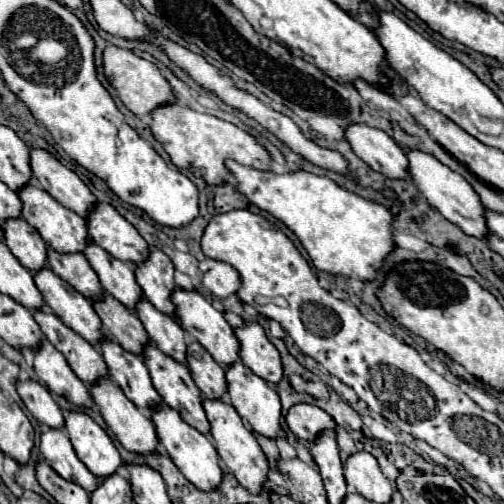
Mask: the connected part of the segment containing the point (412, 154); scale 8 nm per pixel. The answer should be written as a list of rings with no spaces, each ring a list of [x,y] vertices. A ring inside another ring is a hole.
[[[406,151],[410,161],[410,175],[412,181],[418,185],[418,191],[428,199],[428,203],[438,209],[448,221],[458,225],[466,235],[486,239],[488,237],[488,225],[484,217],[484,205],[480,201],[480,195],[474,191],[474,187],[456,171],[440,163],[436,157],[422,153],[422,151]]]

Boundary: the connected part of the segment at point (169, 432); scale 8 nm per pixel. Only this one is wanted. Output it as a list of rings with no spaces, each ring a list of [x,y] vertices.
[[[160,403],[156,407],[152,407],[152,421],[156,427],[156,435],[160,439],[160,443],[166,447],[170,459],[174,461],[174,465],[180,469],[180,473],[184,473],[184,477],[196,485],[202,491],[212,491],[218,487],[220,479],[222,479],[222,467],[220,467],[220,459],[218,453],[214,449],[214,445],[206,439],[206,435],[202,435],[198,429],[190,427],[180,413],[176,413],[176,409],[168,407],[166,403]]]

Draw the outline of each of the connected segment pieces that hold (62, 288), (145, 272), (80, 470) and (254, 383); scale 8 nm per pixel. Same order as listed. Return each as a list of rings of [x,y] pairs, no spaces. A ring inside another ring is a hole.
[[[40,269],[40,273],[34,273],[34,283],[42,293],[44,305],[48,305],[52,313],[64,321],[64,325],[74,329],[92,345],[98,345],[104,335],[102,323],[86,297],[80,297],[68,281],[56,277],[50,269]]]
[[[150,247],[152,253],[148,255],[148,261],[140,261],[140,265],[134,267],[136,283],[142,287],[146,299],[164,313],[174,313],[174,305],[170,301],[170,293],[176,287],[174,285],[174,265],[164,251],[158,247]]]
[[[44,429],[40,435],[40,453],[46,463],[66,481],[74,481],[88,493],[96,489],[98,477],[88,471],[88,467],[76,457],[68,435],[62,429]]]
[[[236,361],[236,363],[230,363],[226,367],[226,383],[228,383],[228,395],[230,395],[234,409],[238,411],[238,415],[242,419],[246,419],[250,423],[252,431],[266,435],[266,437],[278,437],[278,435],[284,437],[284,433],[280,431],[280,409],[282,409],[282,405],[280,405],[278,393],[264,379],[254,375],[252,369],[246,367],[242,361]]]

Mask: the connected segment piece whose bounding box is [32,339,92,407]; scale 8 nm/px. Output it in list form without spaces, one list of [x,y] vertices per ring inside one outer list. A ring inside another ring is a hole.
[[[42,339],[32,353],[34,353],[34,371],[50,391],[64,395],[78,407],[92,405],[88,385],[76,377],[64,355],[48,339]]]

